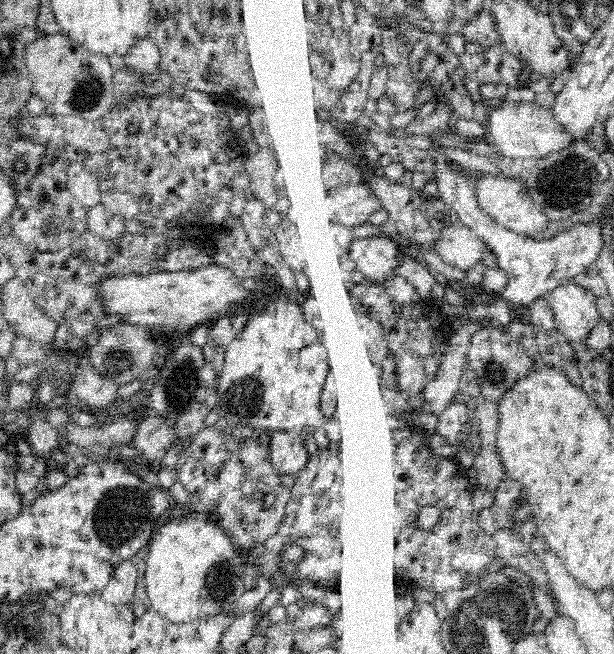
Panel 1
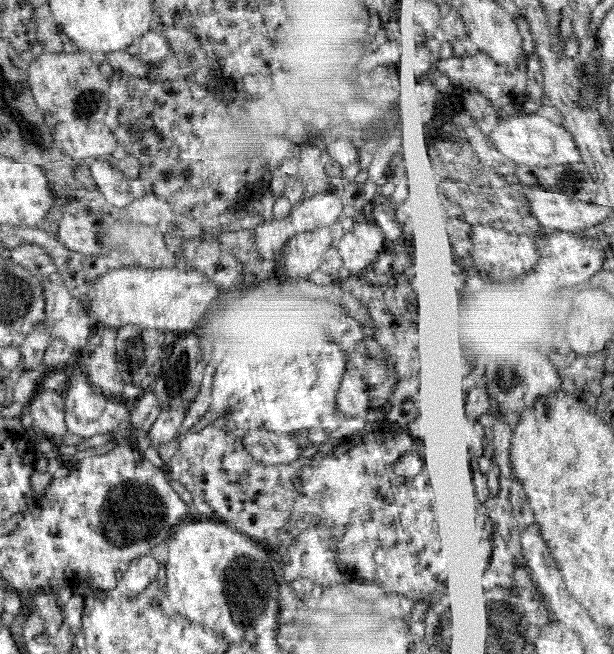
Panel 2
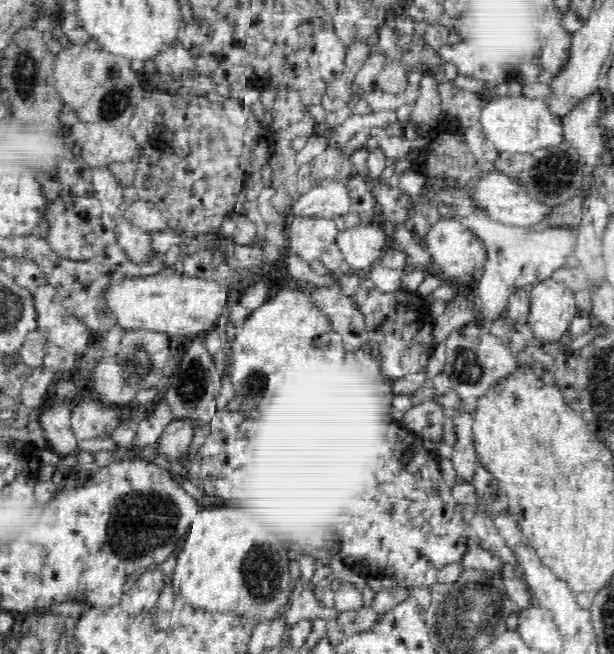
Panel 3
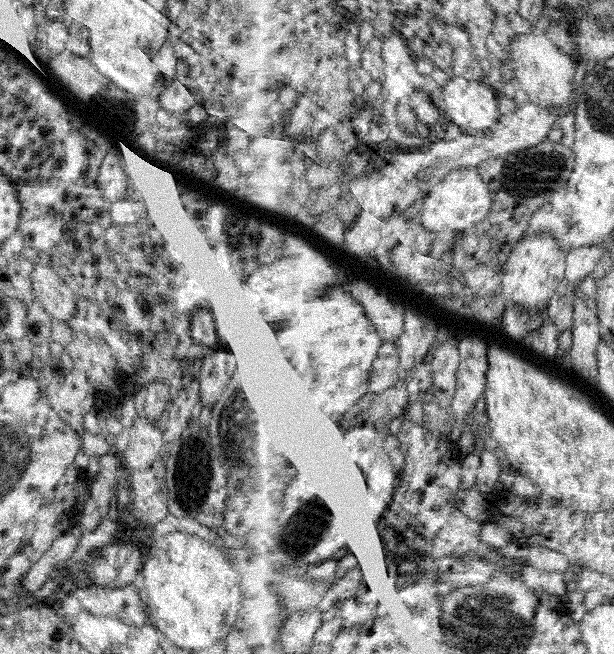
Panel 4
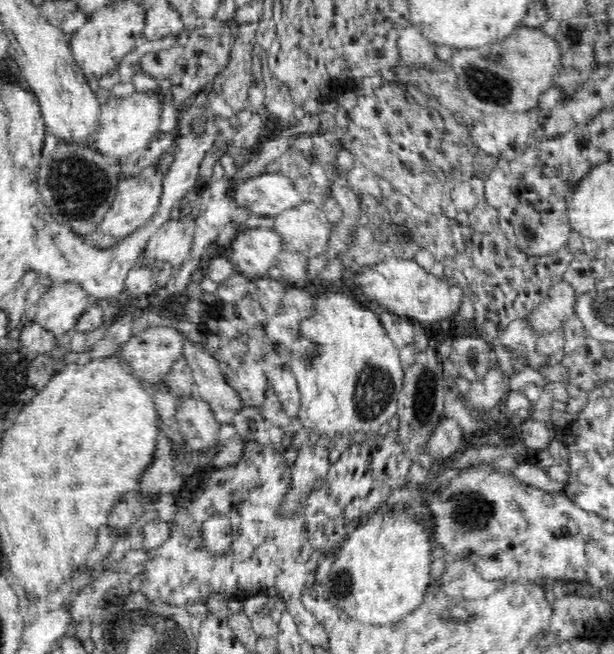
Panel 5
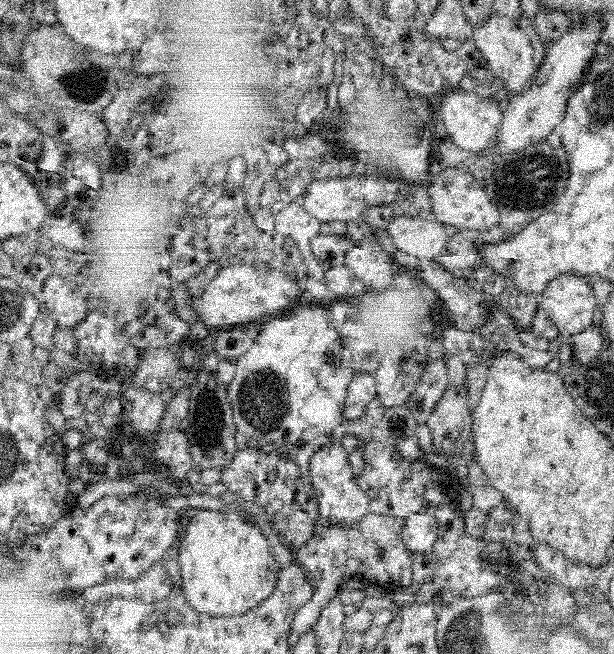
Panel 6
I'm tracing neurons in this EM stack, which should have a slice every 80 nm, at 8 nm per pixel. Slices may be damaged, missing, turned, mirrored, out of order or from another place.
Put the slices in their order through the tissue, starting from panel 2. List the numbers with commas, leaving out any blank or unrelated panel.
2, 3, 1, 5, 6, 4

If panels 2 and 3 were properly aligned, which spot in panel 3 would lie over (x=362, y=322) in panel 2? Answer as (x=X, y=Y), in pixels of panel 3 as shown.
(x=364, y=316)

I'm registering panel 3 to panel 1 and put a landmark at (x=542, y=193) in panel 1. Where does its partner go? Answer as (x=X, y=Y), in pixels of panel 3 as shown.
(x=527, y=184)

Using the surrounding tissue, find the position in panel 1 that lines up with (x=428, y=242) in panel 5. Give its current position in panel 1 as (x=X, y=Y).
(x=175, y=244)

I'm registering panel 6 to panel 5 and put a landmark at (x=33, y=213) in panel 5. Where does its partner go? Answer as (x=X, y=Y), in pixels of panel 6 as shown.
(x=577, y=202)

